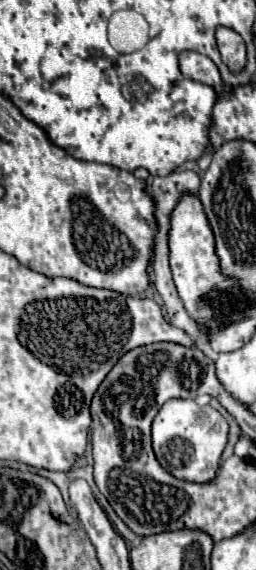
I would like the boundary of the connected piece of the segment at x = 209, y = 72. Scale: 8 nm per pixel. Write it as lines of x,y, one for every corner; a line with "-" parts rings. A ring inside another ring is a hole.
182,52
180,54
180,72
184,74
184,78
192,78
192,80
210,84
216,90
220,90
220,86
222,86
218,68
204,54
198,54
198,52

